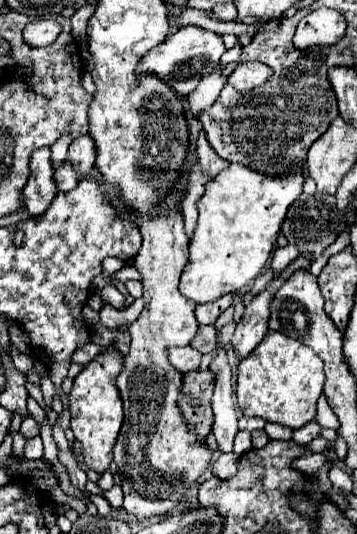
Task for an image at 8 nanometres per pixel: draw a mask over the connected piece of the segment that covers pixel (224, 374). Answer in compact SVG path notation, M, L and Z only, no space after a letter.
M229 321L221 329L217 329L217 349L215 357L209 365L209 369L215 375L215 391L213 391L213 433L217 437L217 445L221 451L233 449L233 437L239 431L237 429L237 415L235 415L235 403L233 403L233 381L231 381L231 367L227 361L227 347L231 343L235 321Z

